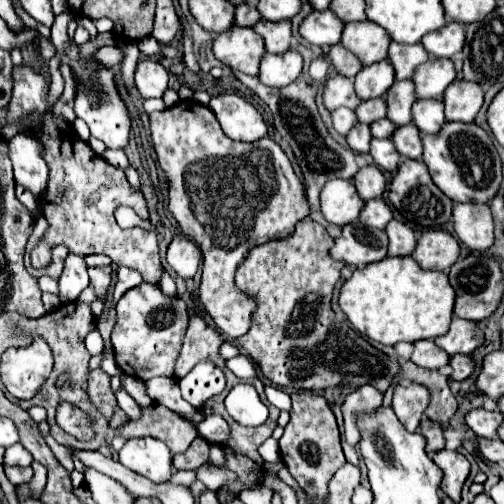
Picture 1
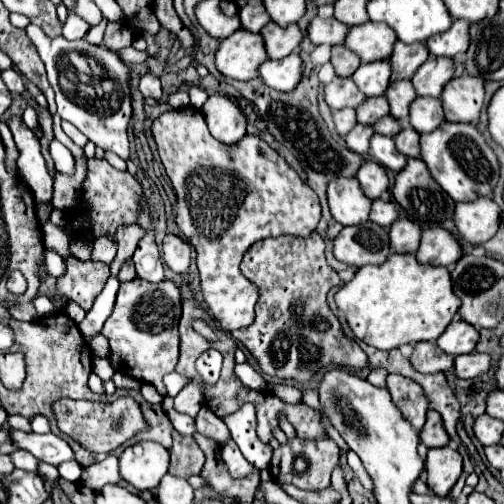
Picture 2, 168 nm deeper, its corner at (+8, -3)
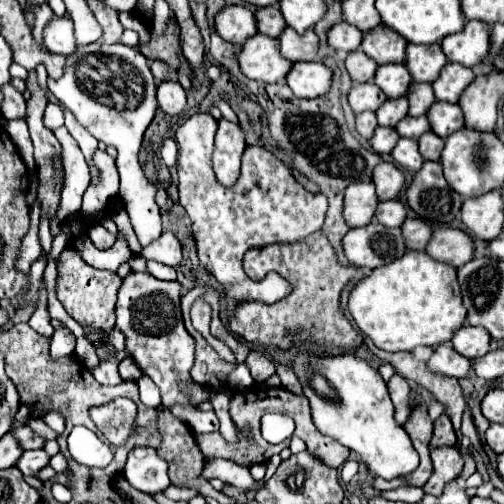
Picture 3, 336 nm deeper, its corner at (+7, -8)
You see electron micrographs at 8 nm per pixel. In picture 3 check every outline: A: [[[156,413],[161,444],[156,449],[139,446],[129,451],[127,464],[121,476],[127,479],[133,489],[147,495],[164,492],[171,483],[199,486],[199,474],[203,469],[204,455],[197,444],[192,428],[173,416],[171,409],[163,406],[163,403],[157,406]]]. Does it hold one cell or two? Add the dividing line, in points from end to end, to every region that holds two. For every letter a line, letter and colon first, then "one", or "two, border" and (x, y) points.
A: two, border (156, 449), (155, 451), (167, 465), (168, 478), (172, 482)

